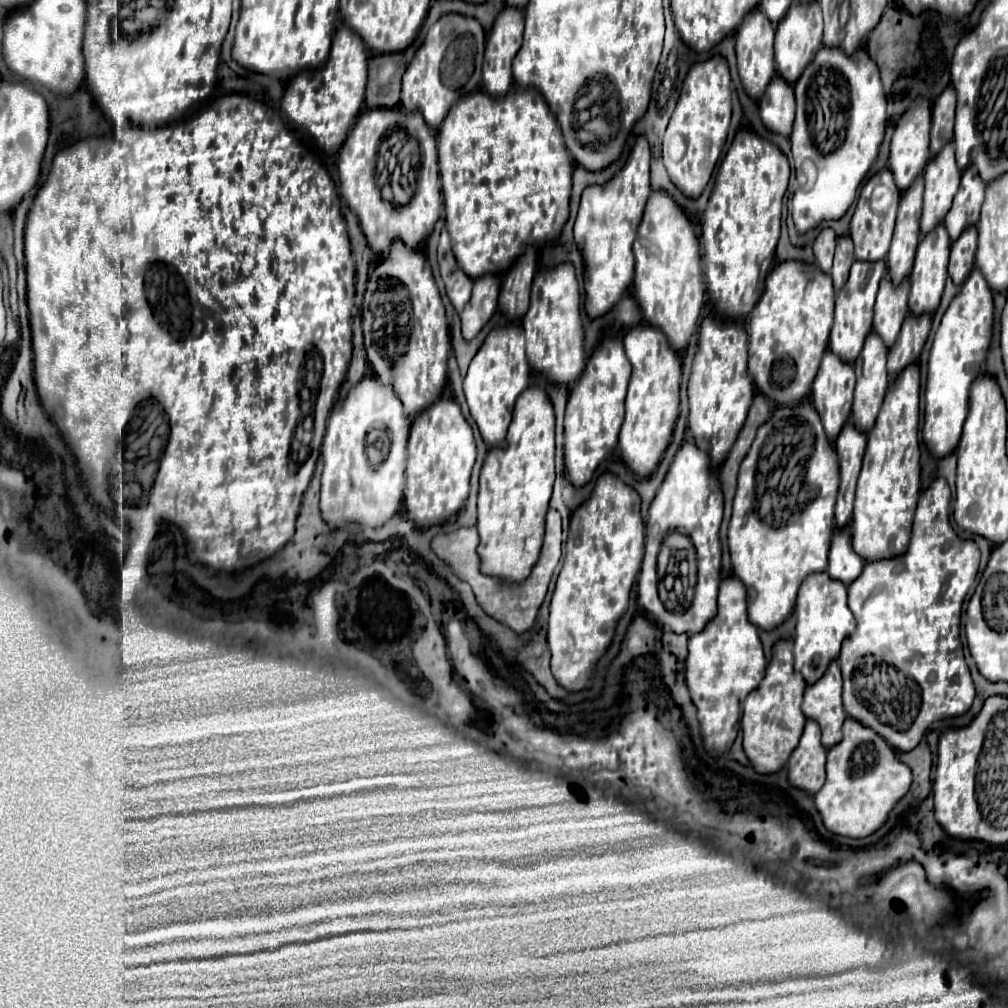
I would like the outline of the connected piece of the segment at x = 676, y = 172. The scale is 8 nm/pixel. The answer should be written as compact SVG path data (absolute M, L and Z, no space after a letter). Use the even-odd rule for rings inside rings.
M714 55L708 61L692 65L684 79L682 93L670 117L668 129L664 133L664 147L662 147L662 157L668 175L674 181L674 185L682 189L686 197L696 199L710 181L728 135L730 113L732 113L732 91L730 91L728 61L722 55ZM678 135L684 139L686 149L676 147Z

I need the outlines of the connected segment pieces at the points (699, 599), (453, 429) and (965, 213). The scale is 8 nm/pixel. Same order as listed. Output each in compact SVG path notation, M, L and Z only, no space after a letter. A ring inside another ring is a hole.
M684 441L678 453L674 455L674 461L648 509L648 521L646 521L646 553L642 561L642 571L638 579L638 601L640 605L664 627L676 631L676 633L698 633L716 613L716 595L718 595L718 583L720 583L720 539L718 529L722 523L722 487L718 481L718 473L710 473L710 457L702 453L694 445L694 441ZM668 531L684 531L690 535L696 555L698 555L698 583L696 593L692 599L692 605L686 613L670 613L662 605L658 597L658 575L656 575L656 555L660 551L662 539Z
M438 399L430 409L424 409L412 423L410 439L408 439L408 467L406 467L406 491L404 505L408 517L418 527L430 527L444 523L450 515L458 513L468 497L468 481L476 461L476 443L472 435L472 427L466 423L460 413L460 405L454 399Z
M970 165L970 169L964 169L960 189L944 219L944 225L946 225L952 241L968 225L976 225L976 221L980 217L980 207L984 201L984 187L986 187L986 183L982 181L982 177L978 177L978 169L974 169L974 165Z

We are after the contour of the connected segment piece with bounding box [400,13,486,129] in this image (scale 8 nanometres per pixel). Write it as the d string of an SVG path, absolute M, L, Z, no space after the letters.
M460 13L442 15L442 17L430 27L430 31L428 31L424 43L422 43L422 45L418 47L418 51L414 53L414 57L412 57L410 65L406 67L406 73L404 73L404 77L402 77L402 99L400 99L402 107L404 107L406 111L420 111L420 113L424 115L426 123L428 123L430 127L434 127L434 129L440 127L440 123L444 121L444 117L446 117L448 109L452 107L452 103L460 97L460 93L458 93L456 89L448 89L448 87L442 85L442 81L440 81L440 61L442 61L442 57L444 57L444 53L446 53L446 47L448 47L458 35L462 35L462 31L474 35L476 45L480 45L480 49L482 49L482 45L486 43L486 33L484 33L482 25L480 25L474 17L468 17L468 15L462 17Z

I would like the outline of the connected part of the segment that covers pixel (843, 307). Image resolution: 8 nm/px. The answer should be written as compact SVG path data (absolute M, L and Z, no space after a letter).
M854 261L850 267L850 277L846 285L836 295L836 311L834 311L834 325L830 333L830 349L842 361L854 361L864 345L866 335L872 331L872 307L878 293L878 283L886 271L886 261Z

